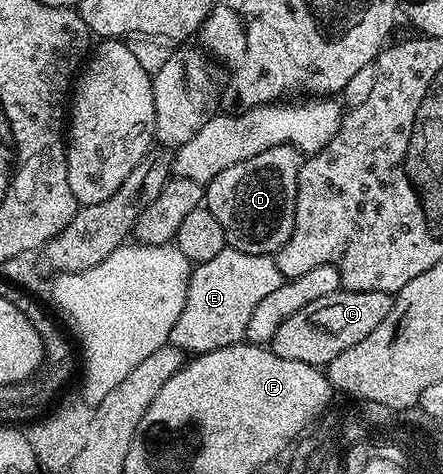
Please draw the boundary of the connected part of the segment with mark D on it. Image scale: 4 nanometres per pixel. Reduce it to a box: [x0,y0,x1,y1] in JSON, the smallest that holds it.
[206,146,304,256]

